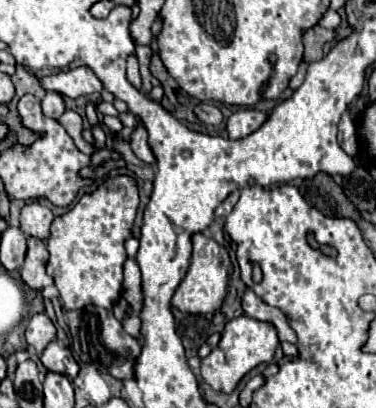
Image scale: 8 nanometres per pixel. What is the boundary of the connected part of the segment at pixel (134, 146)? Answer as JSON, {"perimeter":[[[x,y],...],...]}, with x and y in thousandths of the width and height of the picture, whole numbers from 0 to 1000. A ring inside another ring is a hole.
{"perimeter":[[[375,304],[354,319],[343,353],[348,353],[348,368],[359,373],[359,382],[364,382],[370,392],[380,392],[380,397],[391,397],[391,402],[407,402],[407,397],[412,397],[412,382],[407,382],[407,373],[402,373],[396,353],[391,353],[391,324],[386,324],[386,314],[380,314]]]}

